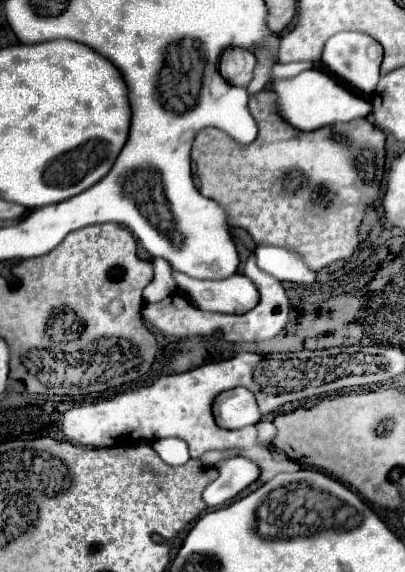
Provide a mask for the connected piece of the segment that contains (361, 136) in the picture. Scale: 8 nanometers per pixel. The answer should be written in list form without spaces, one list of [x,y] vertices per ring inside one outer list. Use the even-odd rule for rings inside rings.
[[[269,88],[257,92],[249,98],[249,110],[251,110],[251,114],[253,114],[253,118],[259,126],[259,136],[253,144],[241,146],[233,138],[229,138],[223,130],[217,130],[217,128],[211,128],[211,140],[195,140],[193,142],[191,160],[197,164],[197,178],[201,182],[199,192],[205,198],[213,198],[223,208],[227,208],[231,226],[245,228],[251,234],[251,238],[255,240],[255,244],[271,244],[271,246],[279,246],[279,248],[291,248],[293,252],[301,252],[305,264],[311,270],[321,270],[321,268],[325,268],[325,266],[329,266],[337,260],[347,260],[359,244],[357,228],[363,220],[363,212],[365,212],[367,206],[373,204],[373,198],[379,194],[379,184],[381,184],[383,166],[385,166],[385,134],[367,120],[355,120],[355,122],[349,122],[349,124],[333,124],[333,126],[327,126],[327,128],[321,128],[321,130],[315,130],[315,132],[299,132],[277,116],[277,112],[275,112],[275,94]]]

